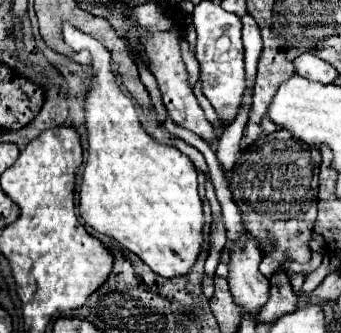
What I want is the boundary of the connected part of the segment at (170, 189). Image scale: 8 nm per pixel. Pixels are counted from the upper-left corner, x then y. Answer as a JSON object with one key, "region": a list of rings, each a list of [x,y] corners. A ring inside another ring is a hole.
{"region":[[[64,26],[64,42],[72,50],[90,50],[92,66],[86,70],[94,76],[92,88],[86,96],[86,128],[88,128],[88,160],[82,174],[80,186],[80,216],[82,220],[92,226],[96,232],[116,238],[124,248],[134,252],[144,264],[152,268],[162,278],[182,278],[186,276],[196,258],[202,252],[202,228],[204,228],[204,214],[202,214],[202,200],[198,196],[198,172],[188,156],[180,150],[164,146],[152,140],[138,122],[134,104],[116,84],[116,76],[110,68],[110,54],[104,50],[102,42],[82,34],[74,26]]]}

